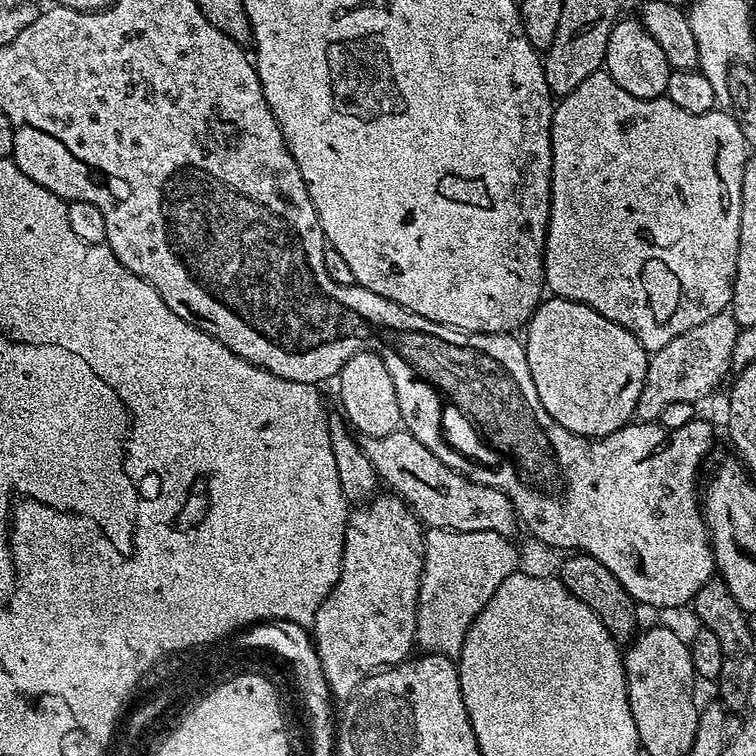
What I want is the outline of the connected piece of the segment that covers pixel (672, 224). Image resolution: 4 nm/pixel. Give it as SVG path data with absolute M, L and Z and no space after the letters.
M601 70L590 74L590 78L586 78L586 82L581 82L577 88L570 90L570 94L559 97L558 103L552 110L552 197L550 198L548 233L544 243L544 283L547 291L552 296L561 296L564 300L573 300L590 306L594 310L598 310L598 314L602 314L602 318L610 318L610 322L618 322L618 326L630 330L630 334L634 334L634 338L638 338L638 342L650 354L662 350L662 346L666 346L666 342L674 342L674 338L678 338L678 334L686 334L686 330L694 330L694 326L702 326L702 322L714 318L714 314L725 311L732 303L732 287L736 281L736 259L740 245L742 174L744 173L744 163L748 160L749 155L748 143L742 138L742 130L738 130L738 122L734 122L731 112L713 110L706 114L690 114L686 110L674 106L674 102L670 102L666 98L643 100L634 98L634 94L626 94L626 90L622 90L622 86L618 86L618 82L614 82L614 78L610 78L607 71Z

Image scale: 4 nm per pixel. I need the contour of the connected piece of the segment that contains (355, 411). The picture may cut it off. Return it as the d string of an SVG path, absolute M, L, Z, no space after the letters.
M365 350L351 356L342 366L338 383L340 404L344 407L343 415L361 437L382 438L401 427L398 394L394 394L394 381L390 379L390 370L386 370L386 362L379 354Z

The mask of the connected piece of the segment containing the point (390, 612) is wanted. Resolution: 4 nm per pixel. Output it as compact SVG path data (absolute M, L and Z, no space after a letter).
M377 494L366 506L349 511L338 582L322 606L318 606L318 614L310 625L310 635L333 697L351 696L373 672L391 668L413 655L424 536L420 519L399 496Z

